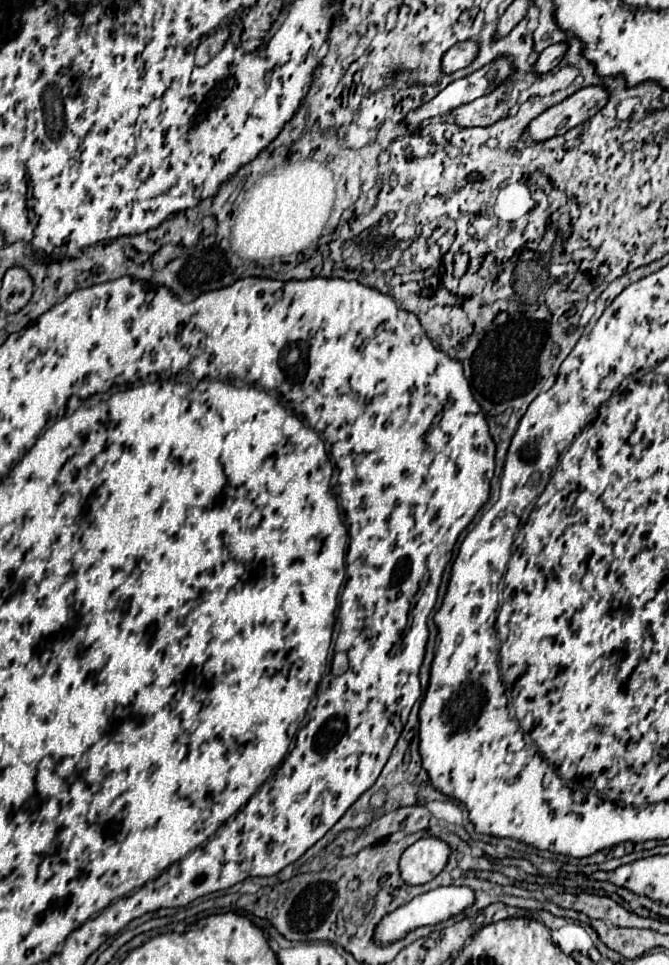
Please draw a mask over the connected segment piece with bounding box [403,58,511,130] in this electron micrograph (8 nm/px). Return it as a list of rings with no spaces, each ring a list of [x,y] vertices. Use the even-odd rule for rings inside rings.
[[[497,58],[495,62],[483,66],[481,70],[473,72],[467,78],[451,82],[447,88],[443,88],[435,98],[429,102],[423,102],[419,108],[411,110],[403,118],[403,126],[409,130],[415,130],[421,126],[421,122],[431,120],[435,116],[441,116],[461,104],[467,104],[483,94],[489,94],[491,90],[497,88],[505,80],[505,76],[511,74],[511,66],[507,58]]]

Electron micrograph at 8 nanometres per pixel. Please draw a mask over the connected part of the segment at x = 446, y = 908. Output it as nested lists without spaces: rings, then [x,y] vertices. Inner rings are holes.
[[[439,886],[431,892],[415,896],[411,902],[395,908],[391,914],[385,914],[379,922],[379,926],[375,928],[375,940],[381,946],[387,946],[391,942],[405,938],[411,930],[415,930],[419,926],[431,926],[431,924],[439,924],[443,920],[449,920],[473,904],[475,904],[475,892],[471,888],[467,888],[467,886]]]

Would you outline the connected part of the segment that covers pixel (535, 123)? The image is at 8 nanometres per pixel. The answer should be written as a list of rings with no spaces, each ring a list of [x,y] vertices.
[[[601,86],[581,88],[563,102],[547,108],[543,114],[533,118],[525,130],[525,136],[531,142],[545,142],[553,136],[561,136],[587,118],[593,118],[607,104],[607,98],[609,92]]]

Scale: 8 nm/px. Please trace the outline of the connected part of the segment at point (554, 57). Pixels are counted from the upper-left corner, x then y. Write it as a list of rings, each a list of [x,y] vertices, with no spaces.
[[[563,42],[545,48],[545,50],[537,56],[537,60],[535,60],[535,64],[533,64],[533,72],[537,72],[537,74],[547,74],[549,70],[553,70],[553,68],[561,62],[565,50],[567,50],[567,44],[563,44]]]

